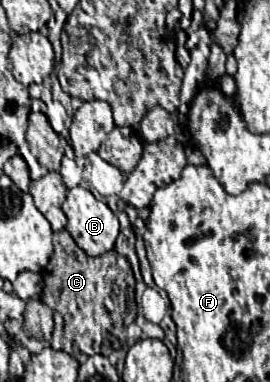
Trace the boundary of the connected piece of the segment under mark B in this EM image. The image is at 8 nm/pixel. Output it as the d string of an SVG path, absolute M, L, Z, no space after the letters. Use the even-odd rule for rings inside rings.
M74 186L68 190L68 196L62 204L62 210L68 218L66 230L72 234L74 242L88 254L88 256L100 256L108 250L114 248L114 242L118 238L120 232L120 224L118 218L114 216L114 212L102 202L98 200L90 190L82 188L82 186Z

